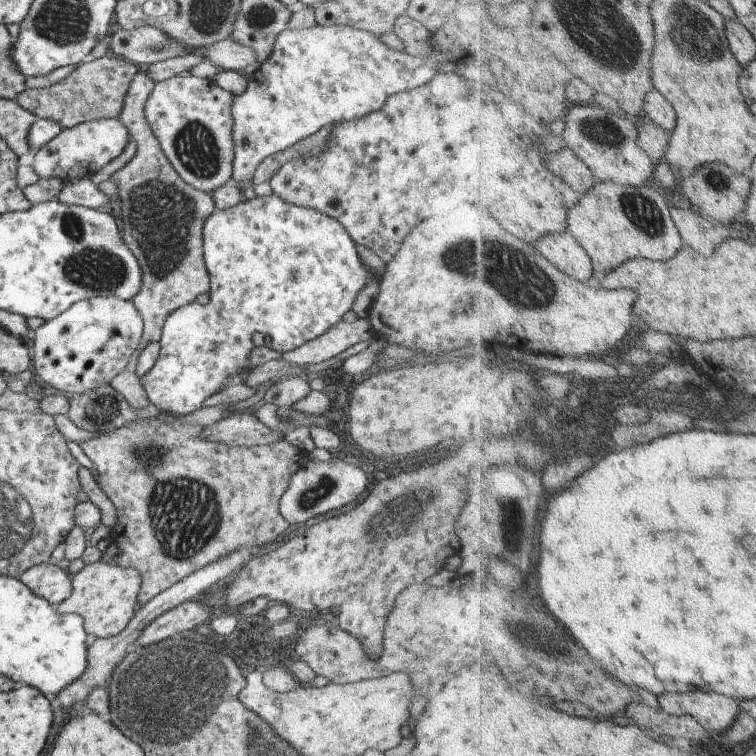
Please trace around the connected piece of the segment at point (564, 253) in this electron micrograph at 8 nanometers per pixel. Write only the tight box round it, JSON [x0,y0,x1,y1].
[537,232,593,283]

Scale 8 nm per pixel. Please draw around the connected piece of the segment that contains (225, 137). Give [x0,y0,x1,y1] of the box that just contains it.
[143,72,233,193]

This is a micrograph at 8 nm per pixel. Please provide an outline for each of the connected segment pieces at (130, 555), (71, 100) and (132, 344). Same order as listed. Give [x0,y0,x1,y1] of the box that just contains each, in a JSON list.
[[78,418,305,605],[14,54,139,129],[28,295,142,393]]

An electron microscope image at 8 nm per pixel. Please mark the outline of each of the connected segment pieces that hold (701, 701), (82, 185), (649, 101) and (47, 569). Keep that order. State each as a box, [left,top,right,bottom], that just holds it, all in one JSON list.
[[658,689,739,732],[56,177,108,210],[642,87,677,134],[18,562,71,607]]

